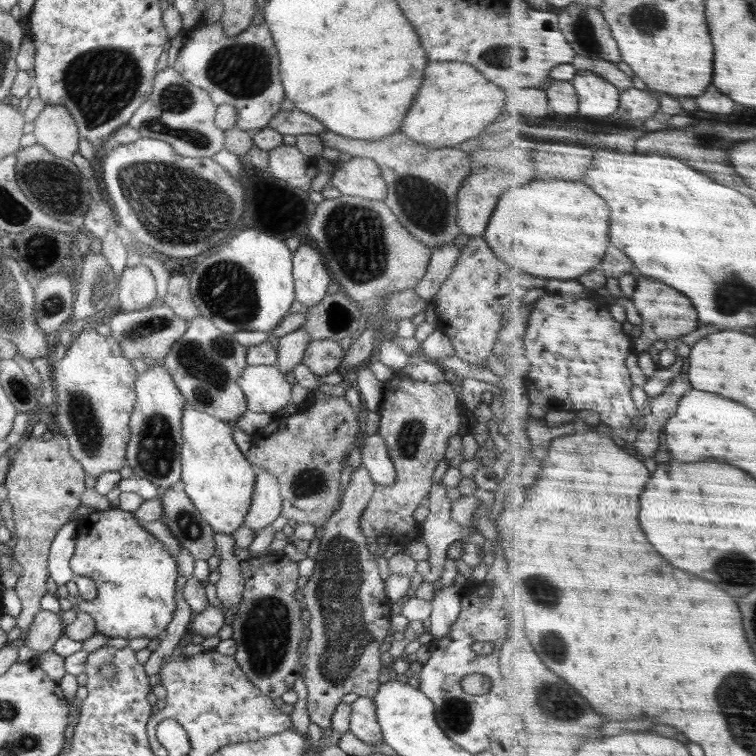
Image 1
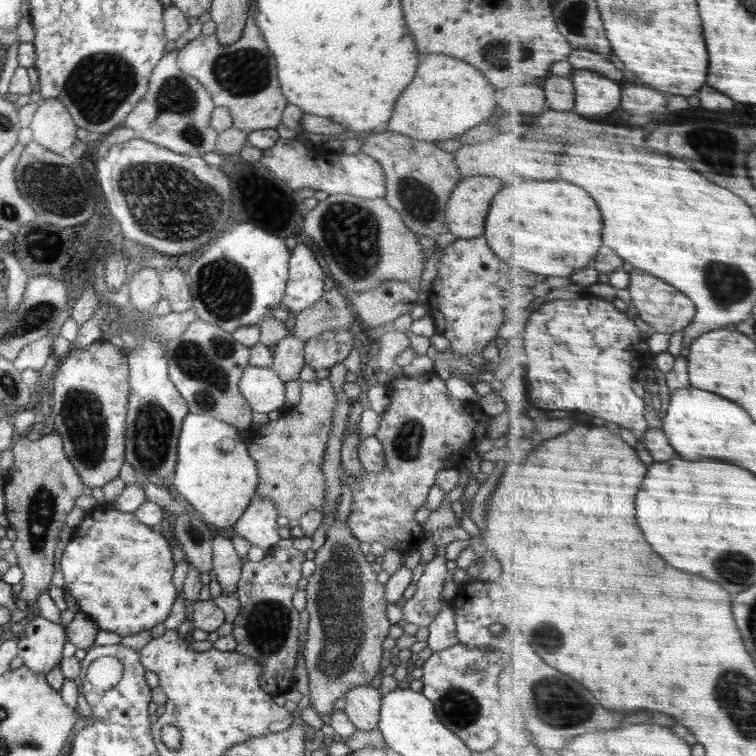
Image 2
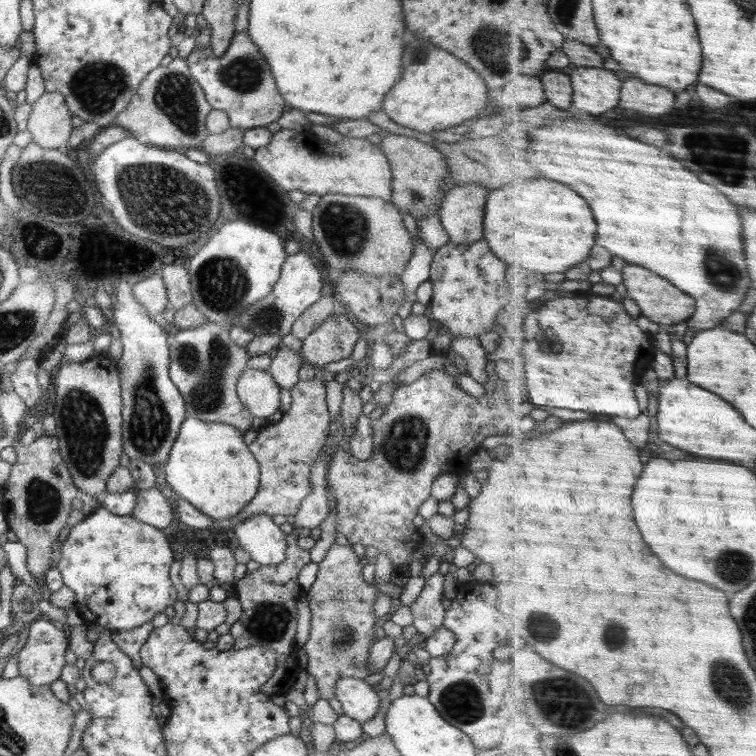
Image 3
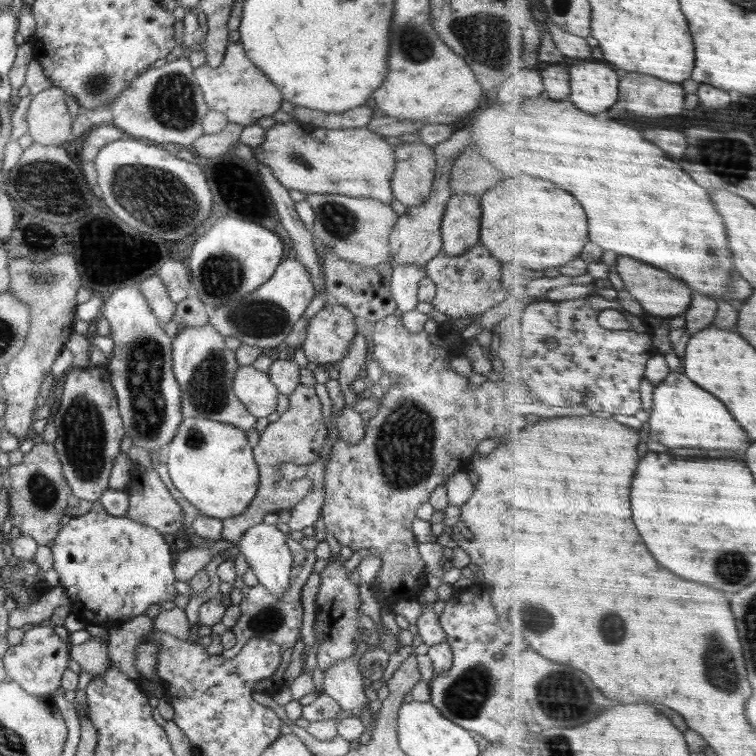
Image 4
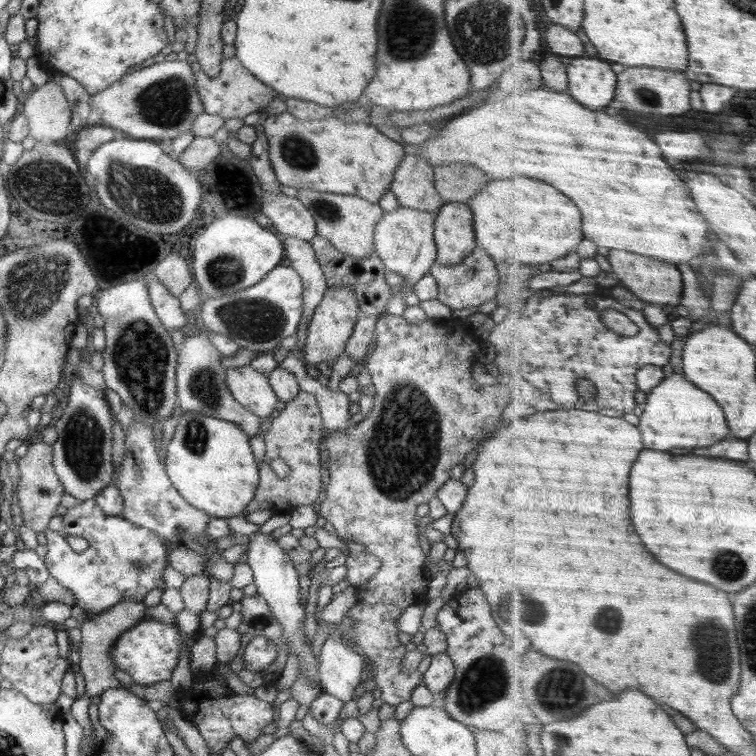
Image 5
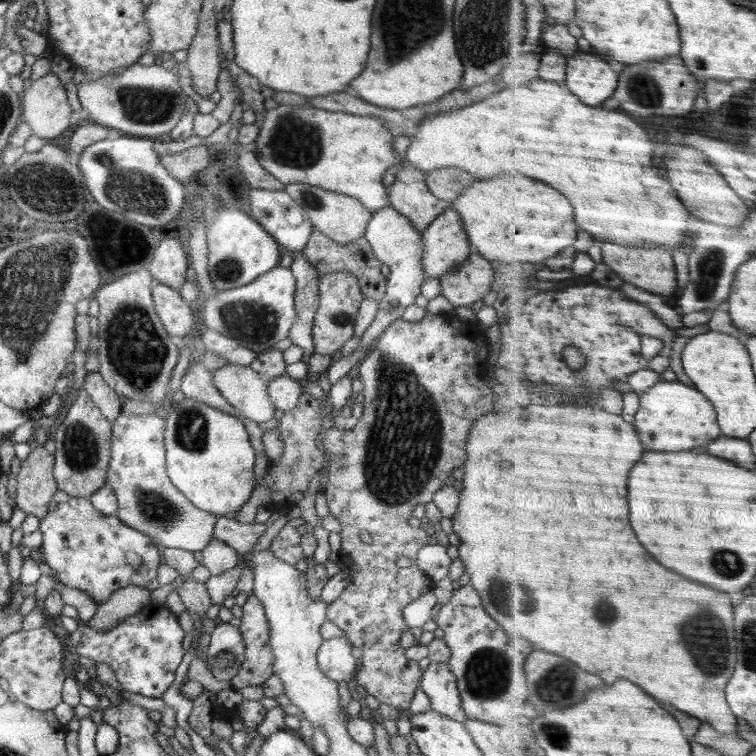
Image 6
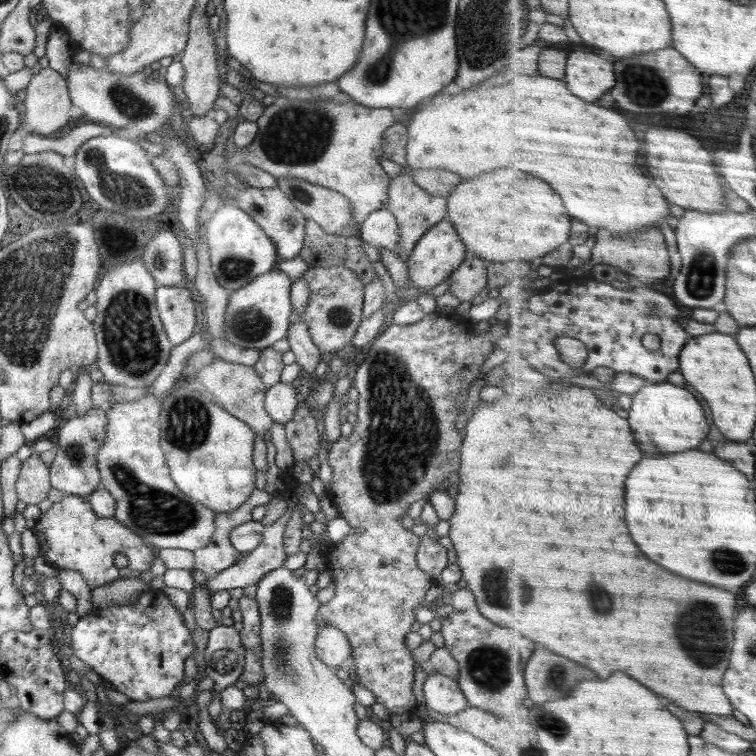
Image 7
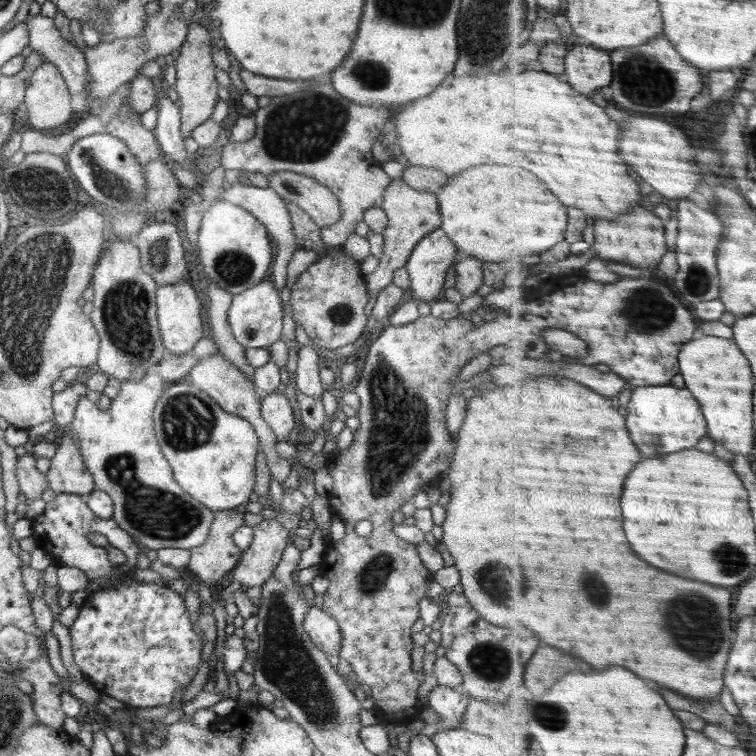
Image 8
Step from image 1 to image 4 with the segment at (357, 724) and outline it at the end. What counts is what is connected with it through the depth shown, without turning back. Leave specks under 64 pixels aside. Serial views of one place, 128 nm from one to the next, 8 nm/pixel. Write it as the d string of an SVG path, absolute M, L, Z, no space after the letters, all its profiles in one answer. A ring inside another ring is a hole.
M360 642L352 656L332 663L324 672L324 693L336 700L342 712L349 712L352 717L359 717L362 707L368 706L369 702L358 670L360 658L369 649L366 645Z

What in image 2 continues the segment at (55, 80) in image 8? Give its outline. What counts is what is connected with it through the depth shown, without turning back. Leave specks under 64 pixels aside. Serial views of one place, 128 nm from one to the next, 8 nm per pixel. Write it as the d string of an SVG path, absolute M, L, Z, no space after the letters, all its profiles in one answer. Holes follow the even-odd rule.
M57 98L42 100L32 122L32 140L52 152L62 154L76 141L77 126L64 103Z

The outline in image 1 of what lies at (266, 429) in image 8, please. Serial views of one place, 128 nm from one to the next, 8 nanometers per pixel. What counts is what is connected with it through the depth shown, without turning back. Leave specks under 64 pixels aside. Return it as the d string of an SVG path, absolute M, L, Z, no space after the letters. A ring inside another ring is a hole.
M247 364L237 383L246 397L248 411L275 415L292 400L291 384L286 381L286 374L277 366Z

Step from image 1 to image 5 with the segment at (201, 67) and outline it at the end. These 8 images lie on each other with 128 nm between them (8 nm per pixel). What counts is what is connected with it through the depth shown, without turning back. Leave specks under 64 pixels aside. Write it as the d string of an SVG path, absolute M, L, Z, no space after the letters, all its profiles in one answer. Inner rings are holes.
M236 56L222 60L221 71L216 78L208 78L202 70L196 71L194 76L195 90L198 90L204 112L214 114L224 120L231 118L244 120L244 118L248 116L248 114L252 114L252 112L263 111L269 102L276 98L277 95L270 86L266 86L266 84L260 82L260 79L256 78L254 74L250 74L250 72L242 66L242 63Z

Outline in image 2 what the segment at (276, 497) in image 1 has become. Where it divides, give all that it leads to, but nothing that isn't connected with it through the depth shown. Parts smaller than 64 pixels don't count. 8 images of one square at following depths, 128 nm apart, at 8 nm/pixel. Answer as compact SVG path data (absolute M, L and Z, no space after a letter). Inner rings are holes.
M254 496L233 527L238 536L248 540L251 545L258 546L268 555L281 539L278 533L280 526L276 523L278 516L272 500Z

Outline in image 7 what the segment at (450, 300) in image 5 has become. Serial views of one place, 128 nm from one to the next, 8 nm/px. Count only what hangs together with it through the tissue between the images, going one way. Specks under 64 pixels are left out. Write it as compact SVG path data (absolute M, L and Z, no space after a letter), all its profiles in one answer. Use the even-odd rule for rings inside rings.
M468 251L462 265L448 278L448 290L460 302L476 301L487 293L485 263L482 258Z

